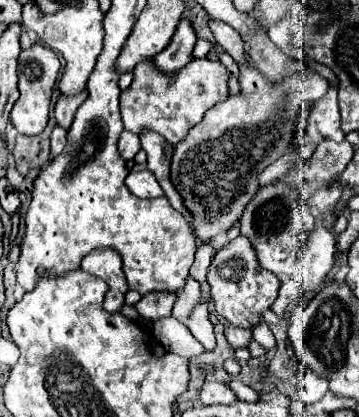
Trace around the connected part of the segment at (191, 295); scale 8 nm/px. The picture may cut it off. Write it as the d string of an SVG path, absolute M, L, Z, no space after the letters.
M187 278L185 288L181 288L177 292L177 302L173 306L173 316L177 320L185 320L189 316L189 312L197 306L201 298L201 290L199 290L199 282L195 282L193 278Z

